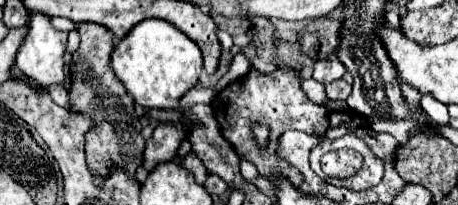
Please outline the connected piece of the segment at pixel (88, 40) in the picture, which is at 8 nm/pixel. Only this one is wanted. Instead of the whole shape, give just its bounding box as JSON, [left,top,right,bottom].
[69,23,145,179]

